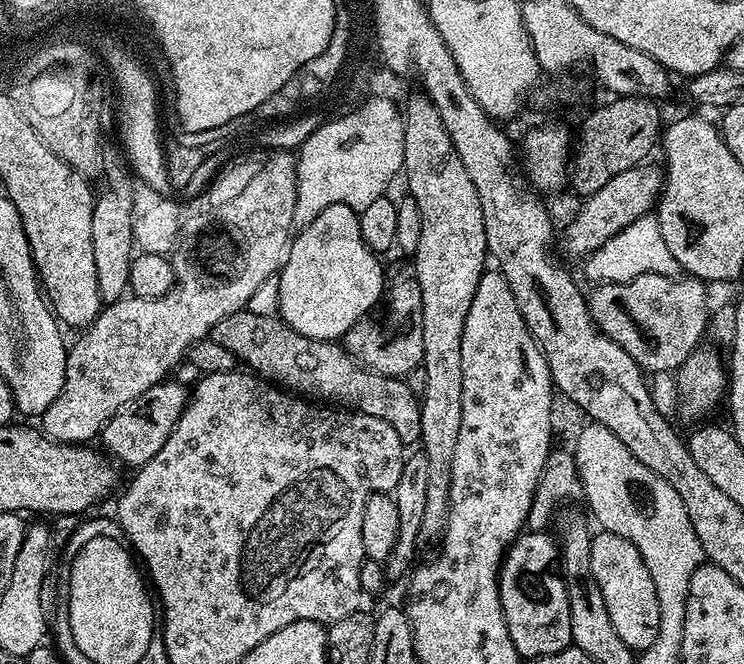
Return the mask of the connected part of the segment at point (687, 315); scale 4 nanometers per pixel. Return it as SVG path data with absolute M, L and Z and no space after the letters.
M647 272L625 284L600 282L595 287L586 296L592 321L625 348L645 373L675 373L701 347L704 331L705 334L709 331L710 307L705 281L687 274L663 276Z

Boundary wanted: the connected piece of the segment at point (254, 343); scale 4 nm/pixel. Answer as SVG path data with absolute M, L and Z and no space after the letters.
M241 310L239 312L235 312L234 314L230 314L226 318L222 318L222 322L218 322L213 326L212 331L210 333L210 339L214 342L218 342L218 346L226 346L226 350L230 350L230 354L234 354L236 356L237 361L241 365L247 366L255 375L293 393L299 394L304 398L311 398L316 402L323 402L328 406L335 406L340 410L351 410L353 412L361 412L362 414L370 414L374 418L382 418L382 422L390 422L390 426L394 426L394 430L398 434L398 438L403 442L406 446L412 446L412 443L415 445L420 438L420 401L418 399L417 393L412 393L412 388L400 378L393 378L391 376L379 376L376 372L370 372L365 370L361 365L357 364L355 360L353 360L351 354L344 349L339 343L330 341L330 340L311 340L310 338L306 338L302 334L298 334L294 331L293 328L289 328L287 324L284 323L283 320L280 319L279 315L275 316L267 316L266 314L250 314L247 310Z

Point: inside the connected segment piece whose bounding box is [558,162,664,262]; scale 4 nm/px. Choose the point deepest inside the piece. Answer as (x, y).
(633, 194)

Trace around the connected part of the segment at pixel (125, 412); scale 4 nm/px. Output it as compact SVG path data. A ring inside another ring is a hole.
M161 382L145 388L138 398L134 398L120 413L108 419L108 425L99 434L99 443L104 443L103 451L113 461L121 465L129 464L132 470L141 468L150 462L150 458L154 458L154 454L158 454L158 450L162 450L162 446L166 446L166 438L170 438L176 429L176 423L182 418L189 403L190 392L185 385Z

